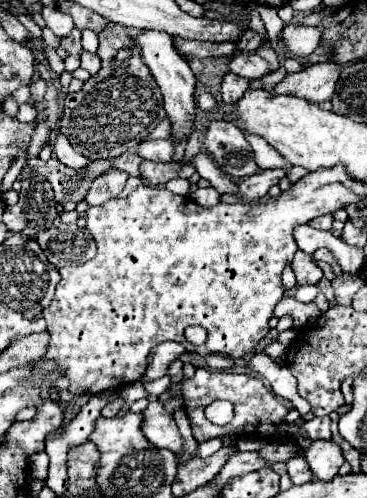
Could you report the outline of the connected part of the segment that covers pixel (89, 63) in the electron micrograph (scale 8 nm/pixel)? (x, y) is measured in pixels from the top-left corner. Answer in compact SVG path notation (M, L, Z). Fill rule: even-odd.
M81 52L81 68L85 68L91 76L95 76L99 72L99 68L101 68L99 56L97 54L89 56L89 52Z

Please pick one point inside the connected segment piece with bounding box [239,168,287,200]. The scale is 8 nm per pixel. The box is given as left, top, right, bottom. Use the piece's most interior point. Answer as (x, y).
(255, 186)

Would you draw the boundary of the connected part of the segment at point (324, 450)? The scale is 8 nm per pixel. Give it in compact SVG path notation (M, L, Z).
M315 440L303 456L317 480L331 480L345 462L341 448L333 440Z

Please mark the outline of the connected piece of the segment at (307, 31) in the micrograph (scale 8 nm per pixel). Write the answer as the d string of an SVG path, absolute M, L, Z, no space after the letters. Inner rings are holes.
M285 24L281 30L281 42L285 44L285 50L297 58L313 53L319 44L319 38L321 38L321 32L317 28Z

